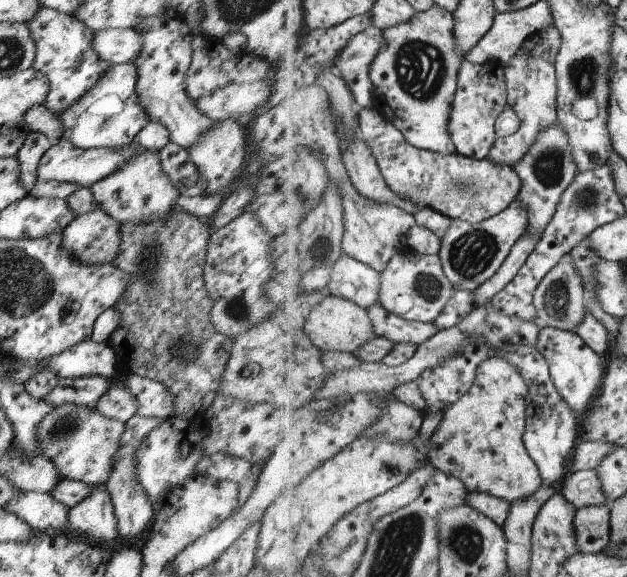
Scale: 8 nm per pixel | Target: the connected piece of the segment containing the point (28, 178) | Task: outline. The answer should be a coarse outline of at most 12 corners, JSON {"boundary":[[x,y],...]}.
{"boundary":[[30,130],[18,147],[20,182],[29,191],[53,141]]}

